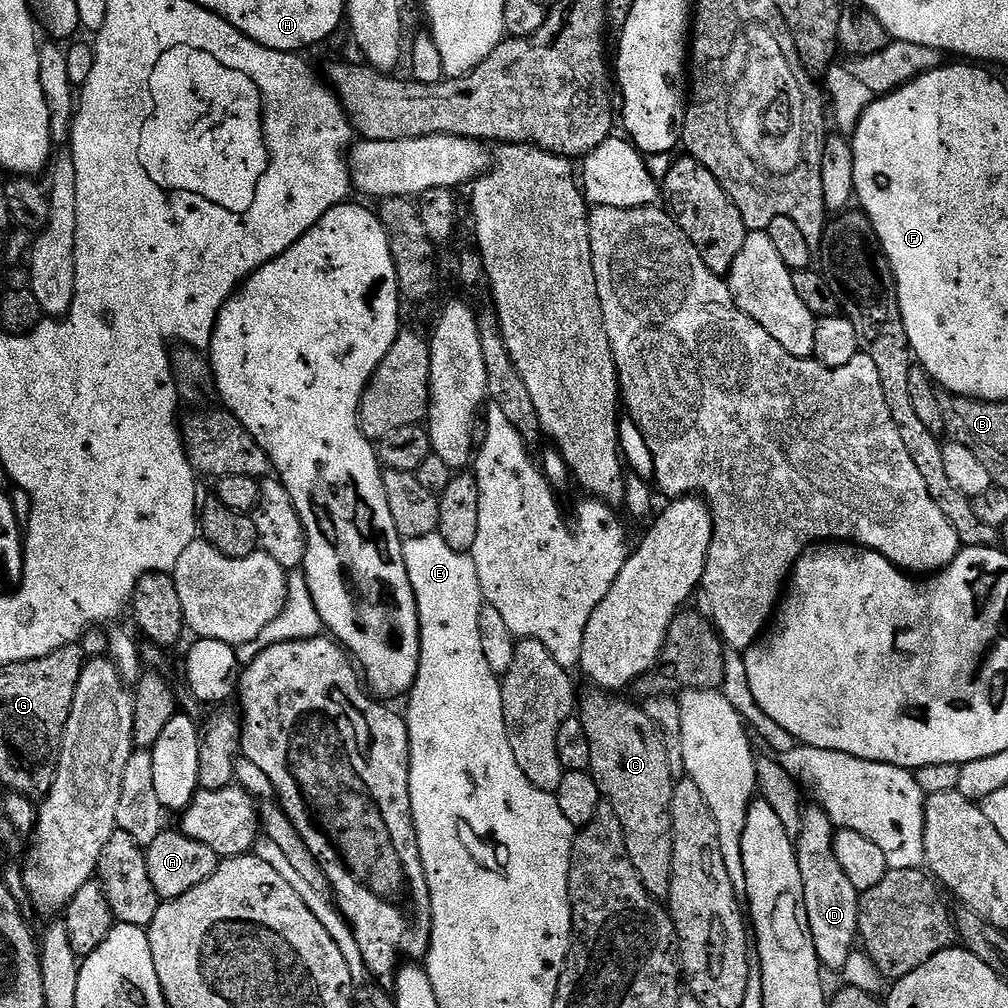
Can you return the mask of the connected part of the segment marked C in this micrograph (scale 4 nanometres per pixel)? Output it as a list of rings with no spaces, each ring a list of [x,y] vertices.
[[[588,690],[588,693],[581,695],[578,700],[578,719],[582,722],[582,730],[586,730],[586,738],[590,738],[590,769],[592,777],[596,779],[596,785],[600,788],[600,795],[618,814],[618,822],[622,822],[622,834],[626,838],[626,850],[630,854],[630,862],[634,862],[634,870],[638,870],[638,878],[642,878],[642,886],[650,895],[657,898],[667,897],[672,881],[672,867],[674,866],[674,854],[672,853],[672,823],[670,822],[670,798],[672,797],[672,764],[668,761],[668,748],[660,741],[660,736],[656,733],[656,728],[652,725],[652,720],[640,708],[635,708],[632,704],[627,704],[616,694],[609,694],[603,690]]]

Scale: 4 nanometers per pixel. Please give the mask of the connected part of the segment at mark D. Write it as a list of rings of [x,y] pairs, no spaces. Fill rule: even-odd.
[[[812,806],[802,818],[802,830],[794,837],[798,870],[802,870],[802,890],[806,894],[806,914],[810,918],[810,934],[814,934],[814,950],[818,950],[821,965],[829,973],[839,973],[846,966],[846,958],[857,947],[858,910],[861,893],[846,878],[846,870],[834,854],[836,832],[824,809]]]

